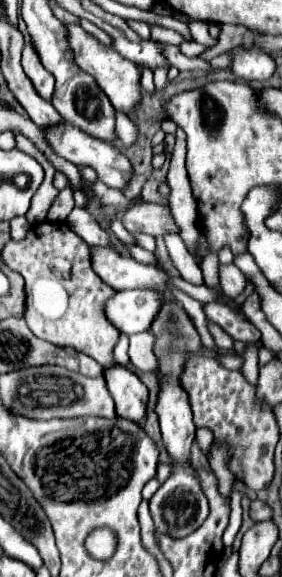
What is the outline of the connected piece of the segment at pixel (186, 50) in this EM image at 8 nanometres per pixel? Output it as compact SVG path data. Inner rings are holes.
M193 41L183 42L179 49L184 55L188 57L198 57L207 50L207 47Z

